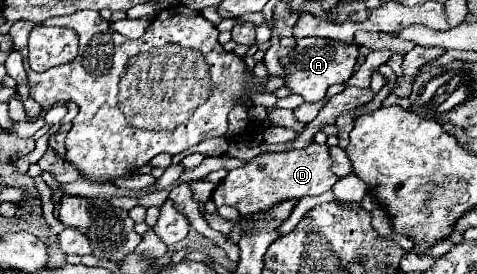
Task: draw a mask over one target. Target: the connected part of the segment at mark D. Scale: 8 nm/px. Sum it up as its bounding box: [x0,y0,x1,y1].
[213,142,337,214]

